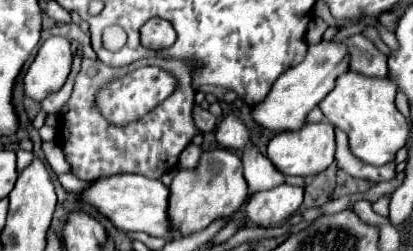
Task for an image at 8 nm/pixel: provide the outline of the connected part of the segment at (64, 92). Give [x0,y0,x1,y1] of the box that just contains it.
[41,64,77,114]

